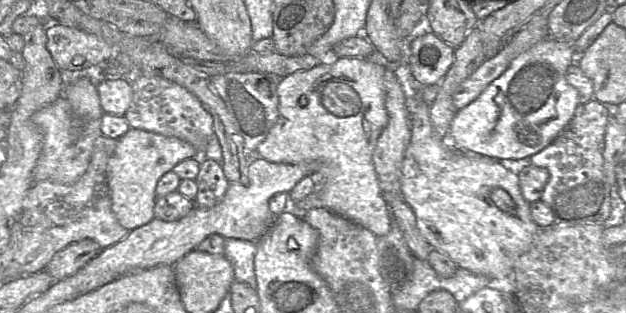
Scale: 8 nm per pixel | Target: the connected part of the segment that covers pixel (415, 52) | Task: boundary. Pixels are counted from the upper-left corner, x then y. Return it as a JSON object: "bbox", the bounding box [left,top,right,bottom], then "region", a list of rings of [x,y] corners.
{"bbox":[408,29,455,86],"region":[[[420,29],[408,40],[408,67],[421,86],[439,84],[454,62],[455,48],[433,32]]]}

